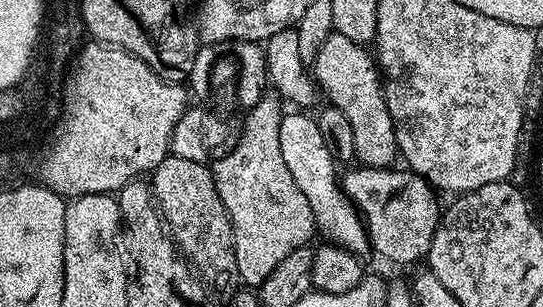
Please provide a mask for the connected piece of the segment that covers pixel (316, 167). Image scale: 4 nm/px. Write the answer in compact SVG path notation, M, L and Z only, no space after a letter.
M292 110L285 113L280 122L280 154L284 164L292 173L292 178L300 192L307 197L312 207L315 225L331 237L337 245L345 247L358 257L365 257L371 251L370 238L363 219L353 202L341 188L337 163L325 147L324 136L320 134L317 119L309 113Z

